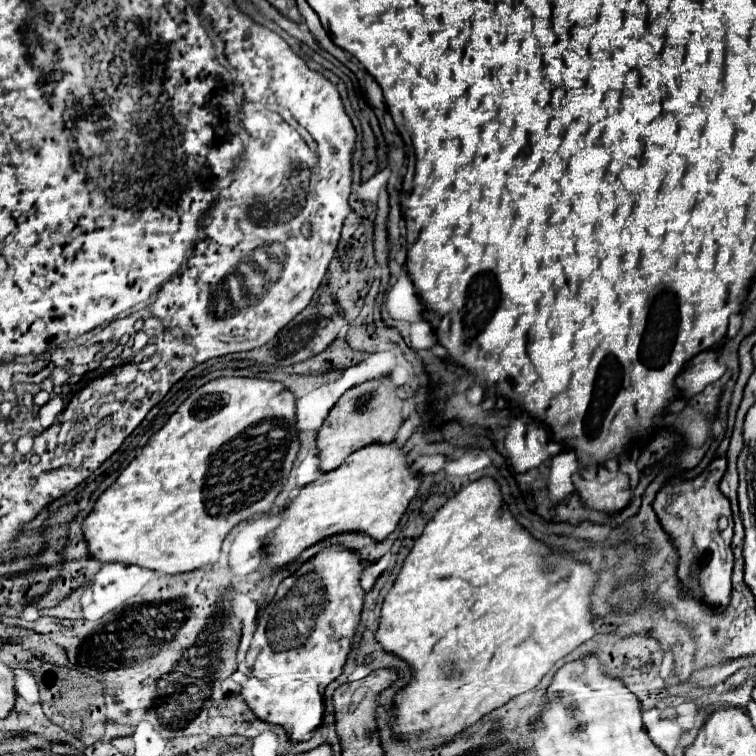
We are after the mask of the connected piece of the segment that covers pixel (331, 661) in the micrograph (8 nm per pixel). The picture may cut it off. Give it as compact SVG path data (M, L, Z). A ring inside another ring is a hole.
M342 544L328 546L320 550L314 558L300 564L300 568L284 578L278 586L272 602L262 608L258 628L254 632L246 662L250 666L248 682L242 686L242 696L254 714L268 722L280 724L288 736L296 742L310 740L314 730L322 724L324 714L324 690L334 682L342 672L352 648L356 626L360 624L360 614L364 606L366 592L360 586L360 576L364 572L364 562L358 558L358 552Z

